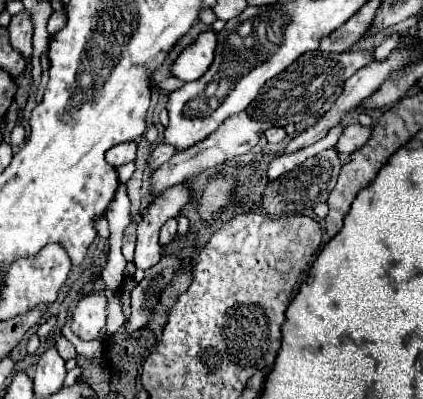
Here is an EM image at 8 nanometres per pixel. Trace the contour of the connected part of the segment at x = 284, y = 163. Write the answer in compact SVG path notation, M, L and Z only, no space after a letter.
M334 126L334 128L328 132L328 136L324 136L324 138L318 140L316 144L312 144L312 146L308 146L308 148L302 148L302 150L298 150L298 152L292 152L292 154L278 154L278 156L274 156L274 158L270 160L270 164L268 164L268 178L270 178L270 180L276 180L278 176L282 176L282 174L294 170L294 168L296 168L298 164L302 164L304 160L308 160L308 158L320 154L322 150L334 146L336 140L338 140L338 136L340 136L340 132L342 132L342 126Z

